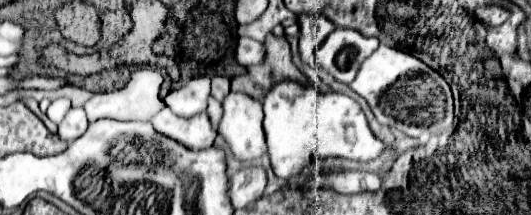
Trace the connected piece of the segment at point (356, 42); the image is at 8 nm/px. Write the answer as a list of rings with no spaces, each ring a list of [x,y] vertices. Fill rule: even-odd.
[[[334,29],[316,49],[316,63],[338,81],[350,83],[358,75],[358,65],[378,49],[378,39],[364,37],[356,29]]]

